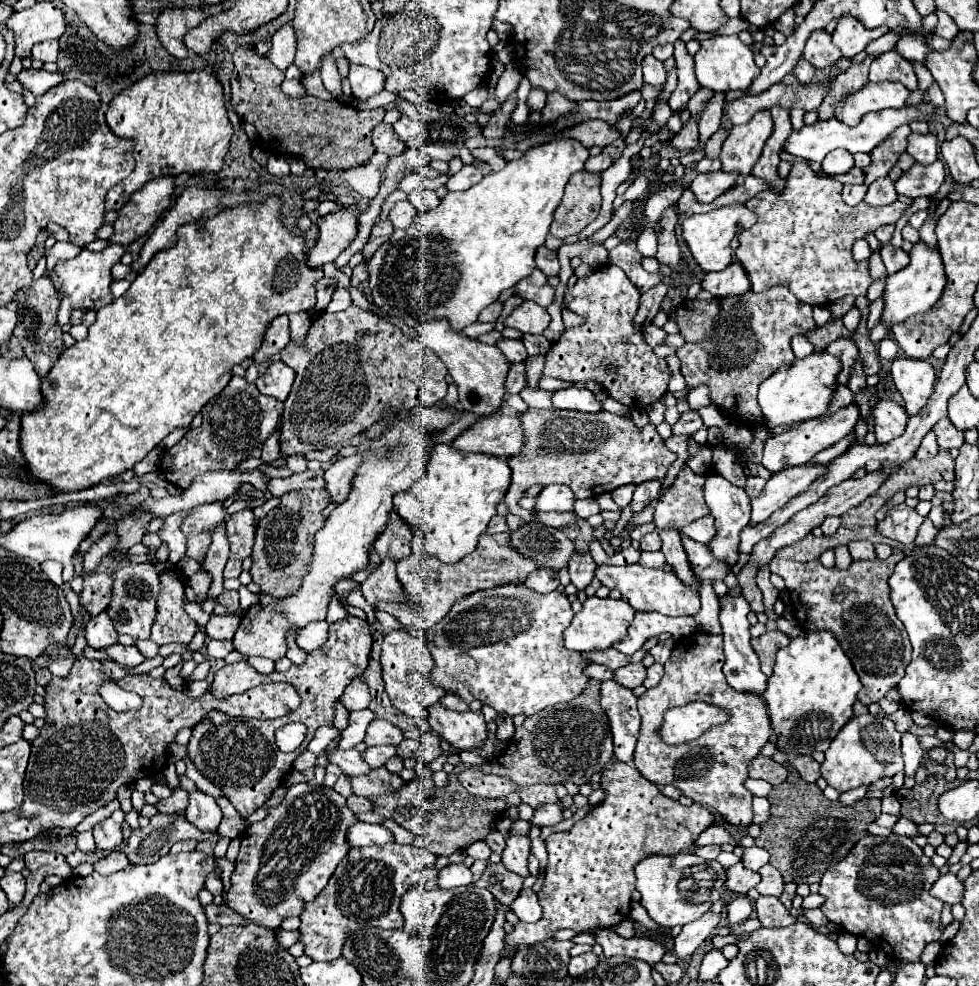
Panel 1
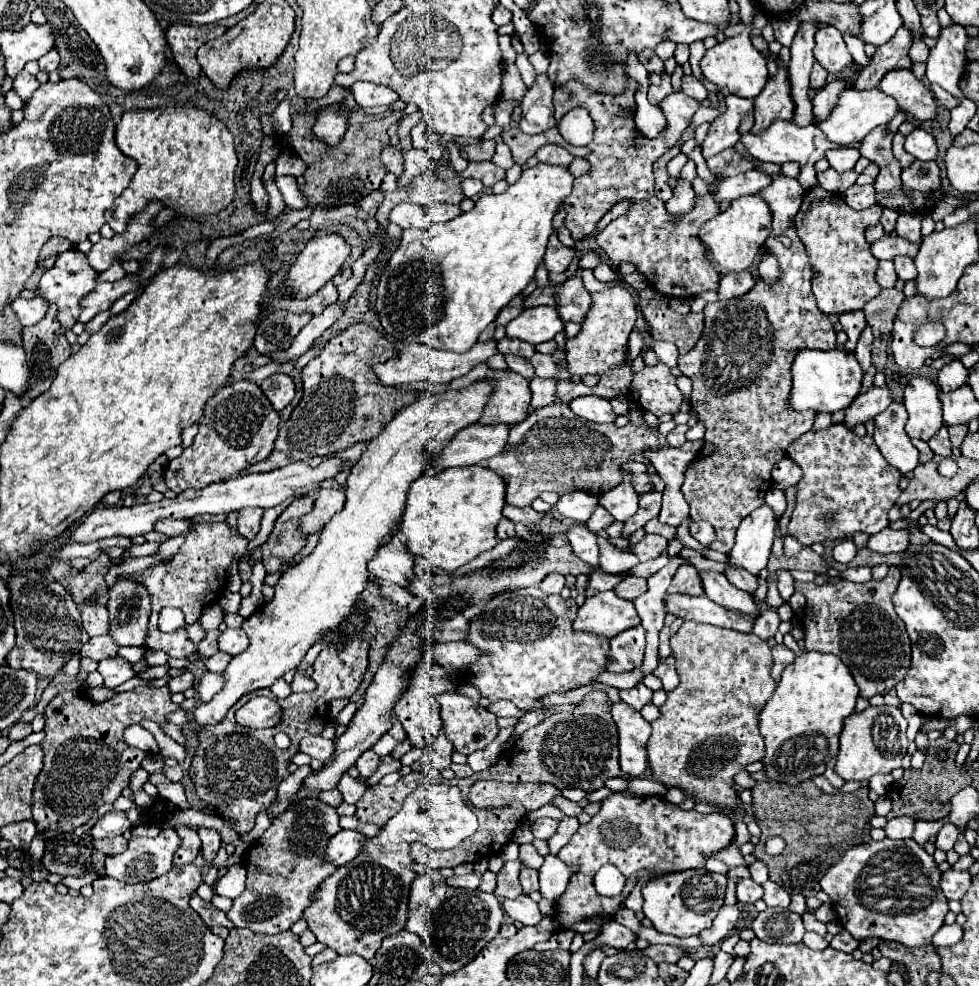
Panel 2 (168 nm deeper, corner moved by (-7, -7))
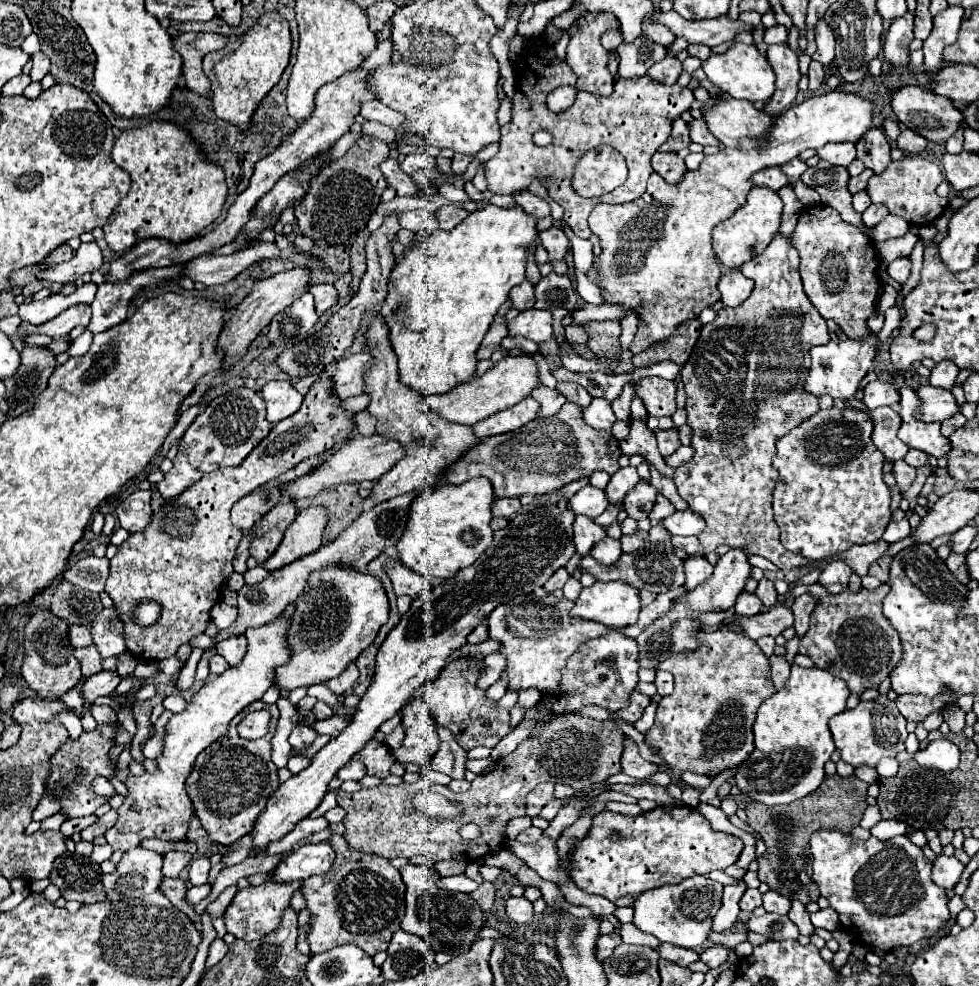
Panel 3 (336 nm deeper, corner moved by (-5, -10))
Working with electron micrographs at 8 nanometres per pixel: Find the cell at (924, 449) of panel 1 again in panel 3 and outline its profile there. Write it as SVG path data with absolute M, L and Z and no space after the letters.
M909 450L907 452L907 458L905 458L905 462L909 464L909 466L925 466L927 464L927 454L923 454L923 452L919 452L919 450Z

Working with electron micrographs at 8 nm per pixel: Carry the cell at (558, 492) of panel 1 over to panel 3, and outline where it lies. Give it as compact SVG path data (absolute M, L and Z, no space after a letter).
M585 486L581 488L571 500L569 500L569 508L575 512L575 514L581 514L581 516L587 516L587 518L597 518L605 508L607 508L607 498L605 498L605 492L595 488L595 486Z

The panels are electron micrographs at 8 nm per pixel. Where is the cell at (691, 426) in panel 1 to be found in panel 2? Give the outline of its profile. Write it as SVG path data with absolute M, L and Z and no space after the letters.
M677 425L669 435L667 435L667 445L669 447L681 447L685 443L685 431L687 425Z

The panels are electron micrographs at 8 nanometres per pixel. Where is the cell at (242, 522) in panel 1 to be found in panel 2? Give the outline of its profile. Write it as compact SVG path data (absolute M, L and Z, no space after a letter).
M241 509L237 513L239 513L239 517L237 517L239 533L245 539L253 539L253 535L257 535L257 531L259 531L259 523L261 523L263 511L261 509Z

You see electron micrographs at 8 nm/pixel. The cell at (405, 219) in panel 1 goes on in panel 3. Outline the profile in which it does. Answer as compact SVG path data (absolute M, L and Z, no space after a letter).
M407 210L399 214L399 224L401 228L411 230L413 234L431 234L433 230L439 228L435 212L427 210Z

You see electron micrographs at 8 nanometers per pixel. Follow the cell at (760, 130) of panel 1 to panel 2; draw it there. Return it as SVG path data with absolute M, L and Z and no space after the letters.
M777 57L777 73L767 81L765 89L759 97L753 99L755 103L755 125L753 131L761 131L773 119L791 119L793 117L793 99L789 89L789 73L787 67Z

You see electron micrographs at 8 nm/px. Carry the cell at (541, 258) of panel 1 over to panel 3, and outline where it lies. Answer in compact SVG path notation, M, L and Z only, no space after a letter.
M551 226L549 230L541 232L541 244L549 252L551 260L565 260L567 252L569 252L567 236L563 234L561 228L555 228L555 226Z

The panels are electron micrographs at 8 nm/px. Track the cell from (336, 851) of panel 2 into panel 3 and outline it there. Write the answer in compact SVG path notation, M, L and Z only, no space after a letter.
M329 840L319 844L295 846L289 856L285 856L275 868L275 878L279 882L295 882L307 880L315 874L327 874L331 870L331 862L335 860L335 850Z

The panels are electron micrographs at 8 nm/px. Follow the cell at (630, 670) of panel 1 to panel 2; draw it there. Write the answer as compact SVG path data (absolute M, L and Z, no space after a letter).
M643 683L635 685L633 689L625 689L625 691L619 691L619 697L623 703L627 703L629 707L633 707L635 711L641 711L641 707L645 707L647 703L651 703L651 695L653 691L649 687L645 687Z

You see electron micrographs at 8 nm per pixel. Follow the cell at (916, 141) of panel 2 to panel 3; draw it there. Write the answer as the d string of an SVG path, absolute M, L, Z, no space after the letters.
M903 130L897 138L897 146L905 152L905 154L921 154L927 148L927 140L919 134L915 134L913 130Z

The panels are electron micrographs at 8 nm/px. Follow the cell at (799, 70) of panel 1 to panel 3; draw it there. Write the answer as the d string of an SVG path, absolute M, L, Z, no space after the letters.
M811 62L809 64L809 90L819 90L821 84L825 82L825 68L819 62Z

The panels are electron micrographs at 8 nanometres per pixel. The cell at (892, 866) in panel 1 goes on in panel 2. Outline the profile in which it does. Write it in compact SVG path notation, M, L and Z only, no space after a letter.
M883 839L847 849L819 883L831 897L841 925L855 939L877 937L899 941L907 947L921 947L931 943L931 937L943 925L949 911L939 877L941 871L933 855L913 839Z

